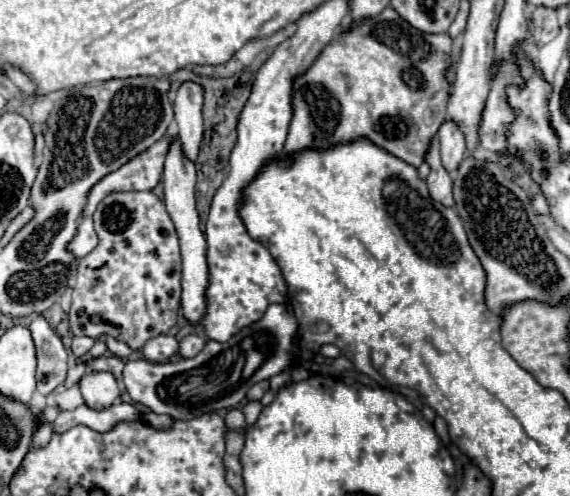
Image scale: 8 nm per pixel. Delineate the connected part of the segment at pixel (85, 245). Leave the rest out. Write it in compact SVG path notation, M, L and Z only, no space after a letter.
M86 217L86 219L80 221L80 231L78 231L78 235L72 239L72 243L68 245L68 249L70 249L76 257L84 257L84 255L88 255L96 245L98 245L98 235L94 235L94 221L92 221L92 217Z

